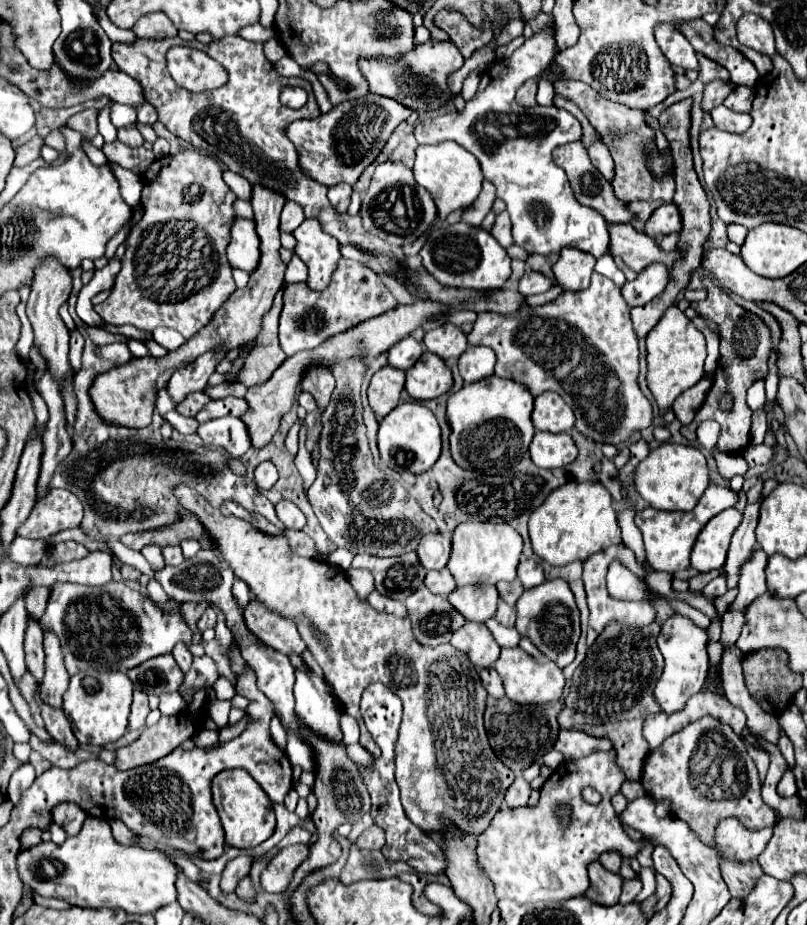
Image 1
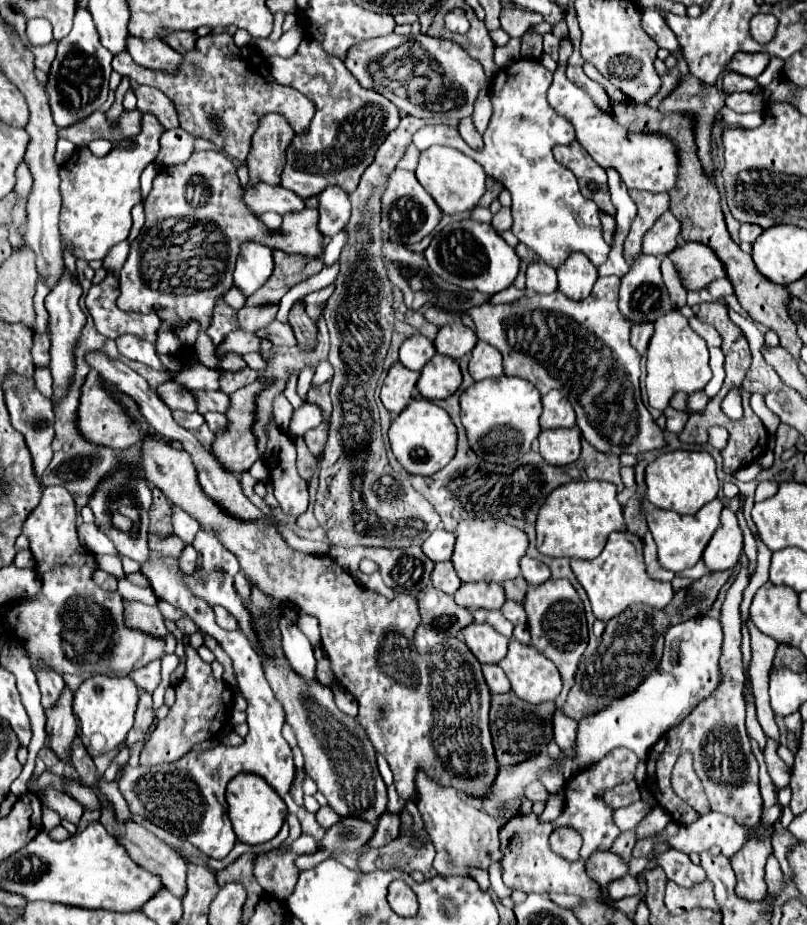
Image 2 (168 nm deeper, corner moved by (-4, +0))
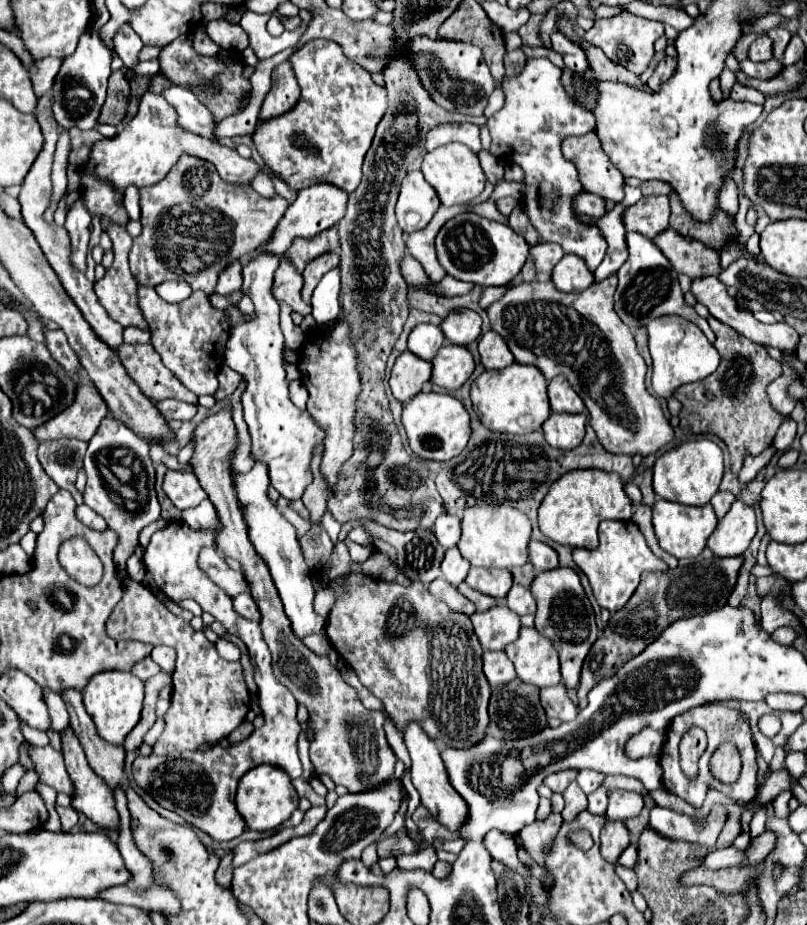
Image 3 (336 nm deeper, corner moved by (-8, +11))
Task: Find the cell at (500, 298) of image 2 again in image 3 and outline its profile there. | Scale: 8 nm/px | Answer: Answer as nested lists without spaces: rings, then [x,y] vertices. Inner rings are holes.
[[[448,274],[436,284],[436,290],[440,290],[444,296],[462,296],[462,294],[468,294],[472,288],[474,286],[470,282],[460,282]]]

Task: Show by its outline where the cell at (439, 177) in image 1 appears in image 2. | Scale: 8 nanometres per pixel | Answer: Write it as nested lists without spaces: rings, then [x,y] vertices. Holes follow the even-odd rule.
[[[428,147],[426,151],[422,151],[420,153],[420,165],[416,169],[416,179],[432,195],[436,205],[446,215],[474,209],[486,191],[484,169],[474,159],[466,157],[464,153],[460,153],[452,147]]]

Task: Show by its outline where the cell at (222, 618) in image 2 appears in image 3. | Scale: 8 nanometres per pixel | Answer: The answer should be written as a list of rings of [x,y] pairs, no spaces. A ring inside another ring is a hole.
[[[242,592],[240,596],[234,596],[232,606],[240,616],[244,616],[248,620],[256,620],[256,622],[260,620],[260,612],[258,612],[258,608],[256,608],[256,604],[254,604],[254,600],[248,592]]]

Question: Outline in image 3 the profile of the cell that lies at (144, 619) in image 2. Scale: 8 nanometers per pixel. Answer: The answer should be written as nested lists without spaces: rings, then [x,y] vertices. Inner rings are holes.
[[[132,580],[124,584],[124,596],[108,618],[106,632],[112,638],[140,640],[152,646],[164,644],[176,648],[178,658],[176,670],[172,674],[172,704],[164,716],[164,730],[152,746],[154,754],[162,756],[182,750],[196,750],[202,742],[214,744],[226,738],[244,720],[250,696],[242,678],[240,662],[222,660],[216,652],[216,646],[208,642],[204,632],[192,630],[188,622],[184,622],[180,616],[174,616],[144,584]]]

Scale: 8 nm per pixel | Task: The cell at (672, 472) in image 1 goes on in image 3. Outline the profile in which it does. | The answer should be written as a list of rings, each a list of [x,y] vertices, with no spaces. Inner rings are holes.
[[[708,438],[690,440],[658,456],[654,464],[654,492],[656,496],[670,502],[688,504],[688,506],[704,506],[718,492],[722,472],[724,472],[724,466],[722,466],[720,446]]]

